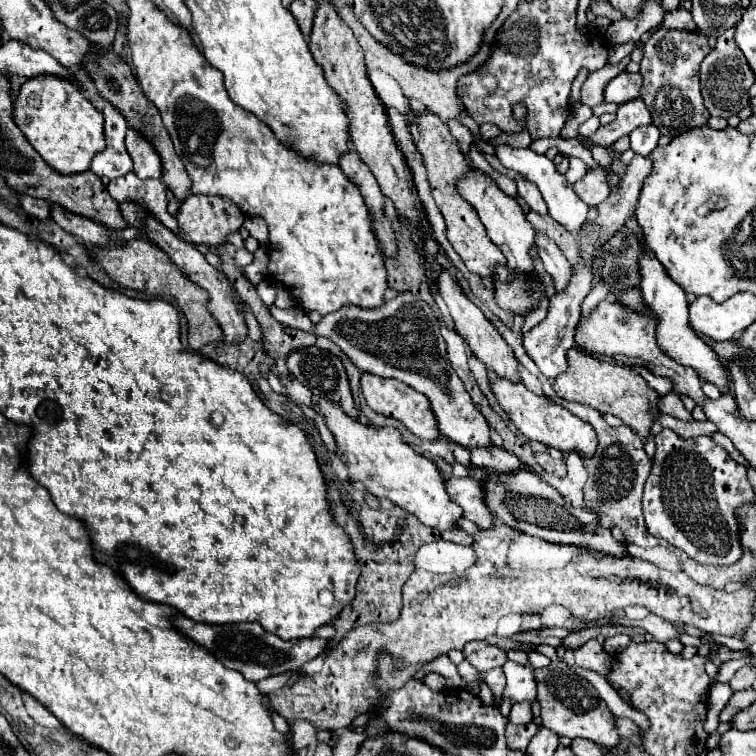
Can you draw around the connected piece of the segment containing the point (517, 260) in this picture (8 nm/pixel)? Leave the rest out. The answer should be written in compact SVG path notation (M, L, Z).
M472 170L464 180L458 182L458 192L476 208L482 224L486 226L488 230L488 236L490 240L502 250L502 254L506 256L508 260L508 268L510 270L516 270L518 274L524 274L524 276L532 276L534 274L534 262L530 258L530 248L534 244L534 236L536 232L532 230L530 222L524 218L524 212L522 208L518 206L516 198L504 194L490 178L482 176L478 170Z

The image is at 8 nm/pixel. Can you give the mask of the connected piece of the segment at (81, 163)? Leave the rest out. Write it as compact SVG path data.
M36 76L26 80L14 98L14 122L32 148L60 174L86 172L94 154L104 150L104 116L66 78Z

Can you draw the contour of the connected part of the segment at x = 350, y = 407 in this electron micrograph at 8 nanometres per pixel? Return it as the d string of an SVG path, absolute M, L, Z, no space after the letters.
M300 348L300 350L292 350L288 354L288 370L292 376L296 376L296 380L306 386L316 398L328 398L330 402L336 402L342 406L342 410L356 418L358 416L358 410L356 410L356 404L352 402L352 392L350 392L350 386L348 386L348 376L346 376L346 370L344 370L344 362L334 356L332 352L326 352L322 348Z

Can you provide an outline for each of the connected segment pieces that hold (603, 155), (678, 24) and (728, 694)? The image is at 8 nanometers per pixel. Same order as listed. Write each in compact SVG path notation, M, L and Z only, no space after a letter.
M593 145L592 148L593 148L592 155L593 155L595 161L600 166L610 167L613 157L609 153L609 151L605 147L599 146L599 145Z
M678 8L678 10L674 10L674 12L668 12L668 14L664 16L662 26L664 26L664 28L676 28L676 30L690 30L690 32L696 30L696 24L694 24L694 20L692 20L692 14L686 12L686 10L682 10L682 8Z
M716 684L712 690L710 690L710 698L707 700L707 715L706 720L704 722L704 730L711 734L717 730L718 724L718 716L720 716L720 712L722 712L722 708L730 702L730 698L732 698L732 688L728 686L728 684Z

